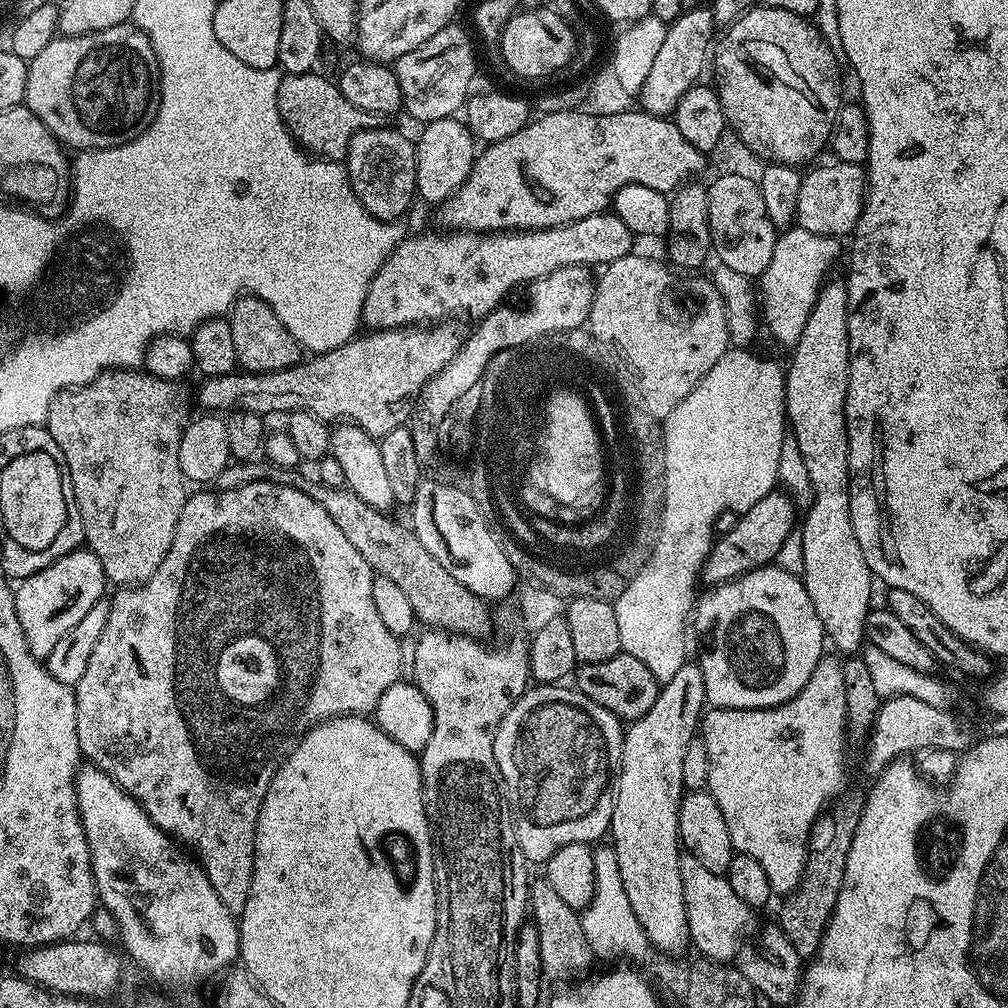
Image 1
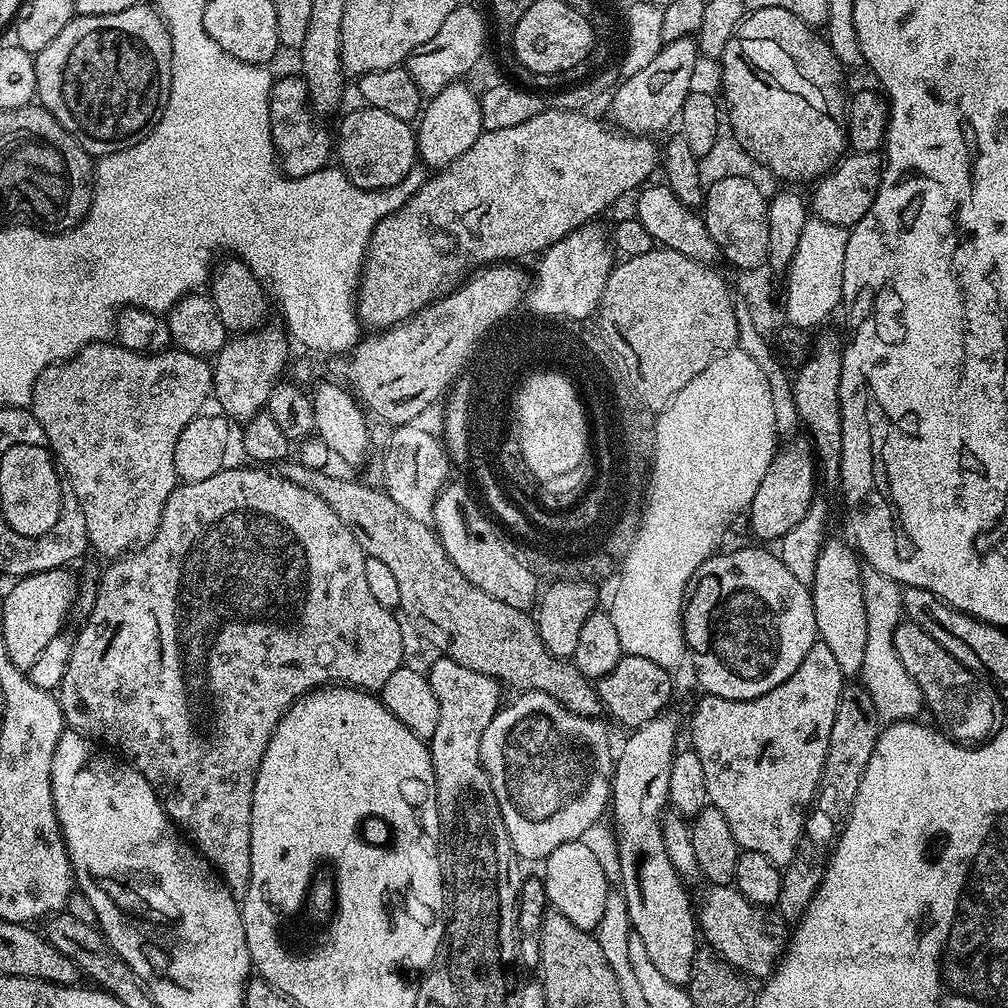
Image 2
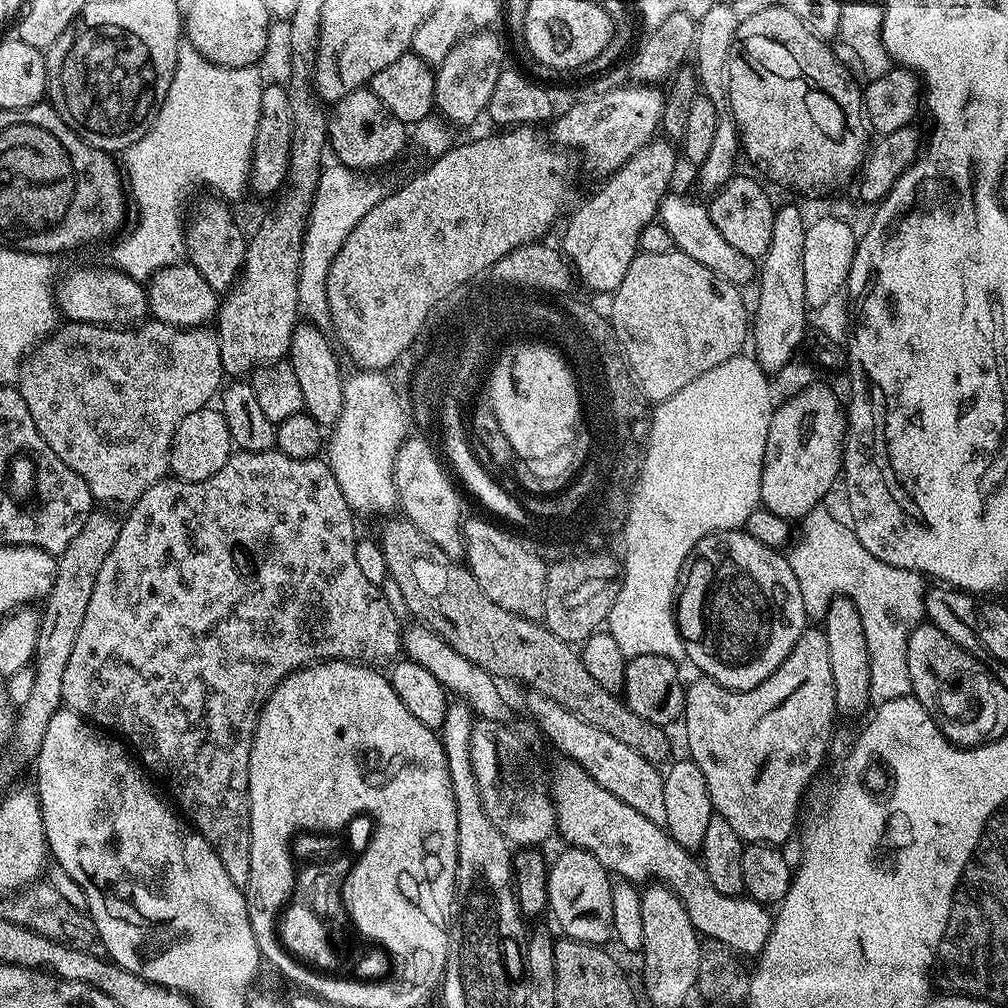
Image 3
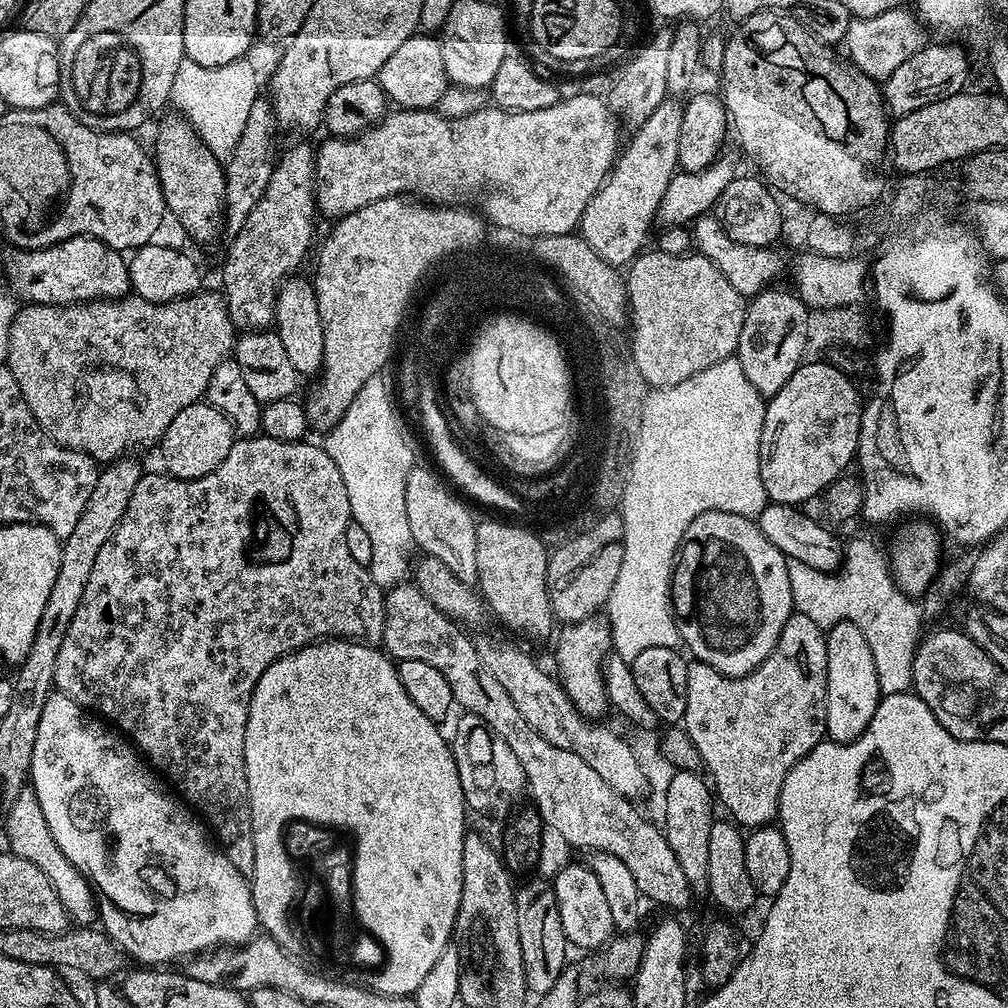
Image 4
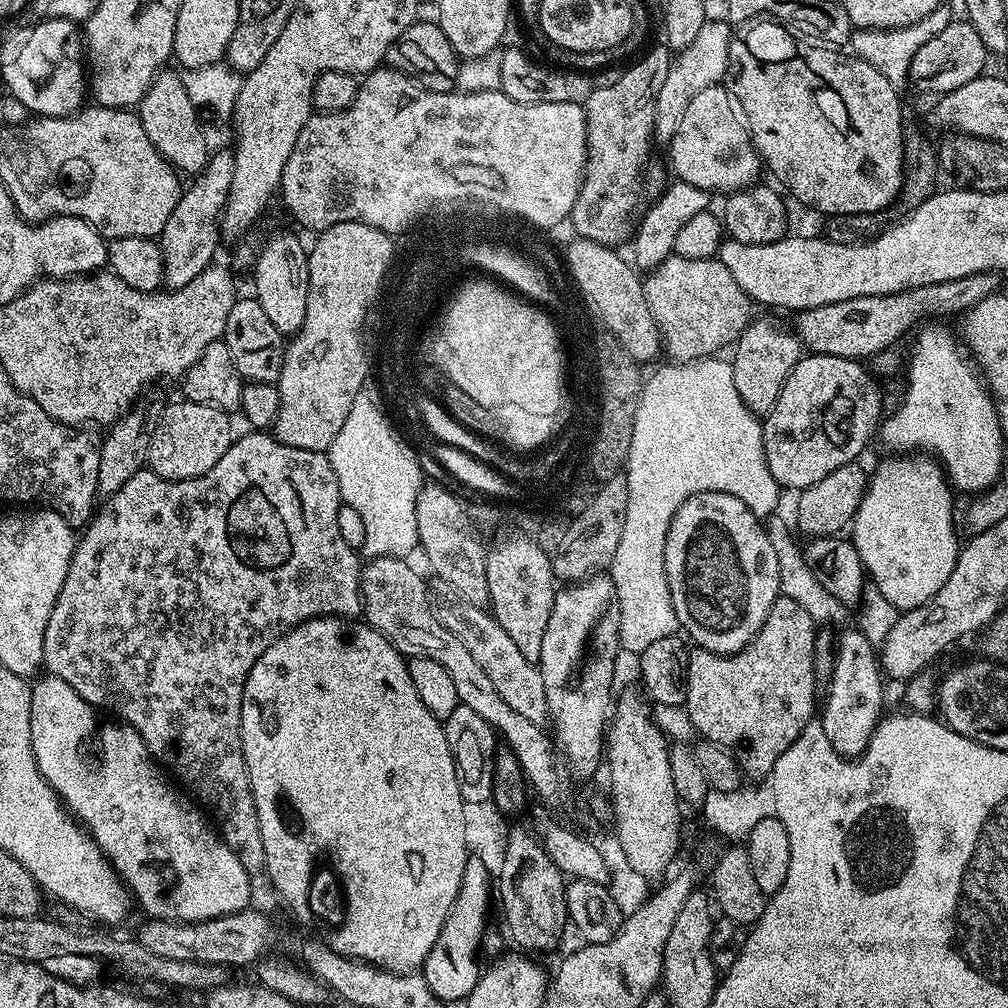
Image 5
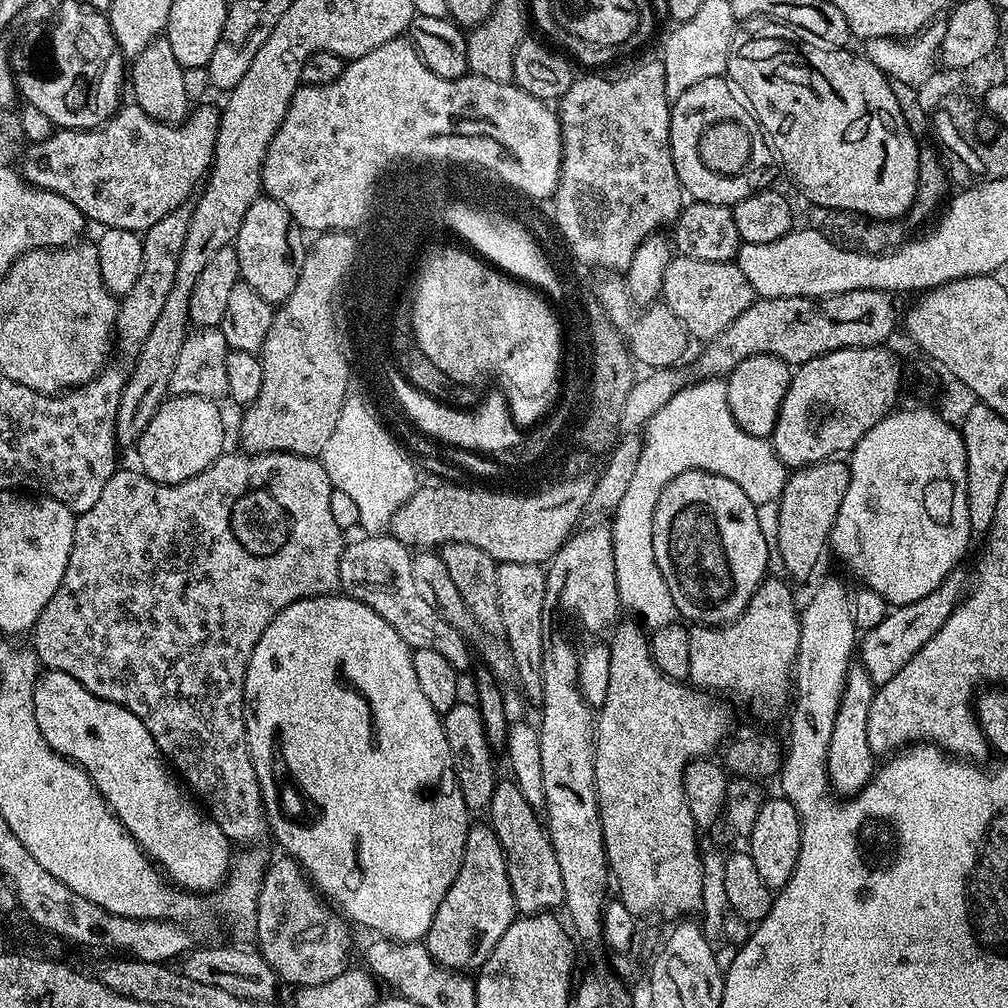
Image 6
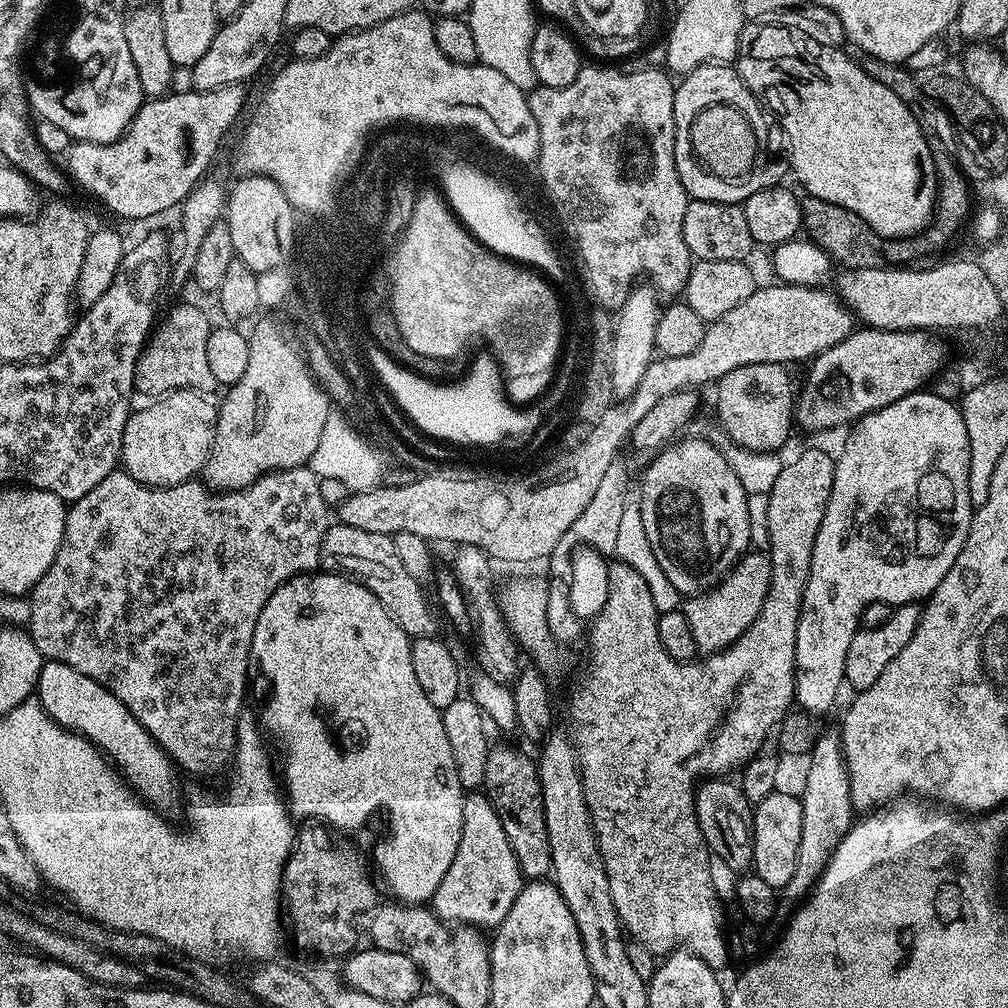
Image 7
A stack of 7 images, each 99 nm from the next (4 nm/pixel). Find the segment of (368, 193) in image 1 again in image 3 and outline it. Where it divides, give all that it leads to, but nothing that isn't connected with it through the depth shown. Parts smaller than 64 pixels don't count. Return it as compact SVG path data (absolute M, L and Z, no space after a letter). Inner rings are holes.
M365 86L346 94L341 100L331 105L328 117L328 144L337 161L361 174L367 173L367 168L375 164L384 164L392 160L407 145L410 140L410 132L406 125L372 92L371 87Z

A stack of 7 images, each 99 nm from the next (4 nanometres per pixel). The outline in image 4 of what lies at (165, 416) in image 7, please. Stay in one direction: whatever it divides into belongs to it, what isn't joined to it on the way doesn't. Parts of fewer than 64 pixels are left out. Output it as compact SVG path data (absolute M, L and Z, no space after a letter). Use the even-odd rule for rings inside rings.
M201 402L186 406L166 426L166 434L158 442L160 456L164 459L163 471L176 480L197 480L210 474L216 467L221 466L230 452L234 441L232 423L220 413L214 405Z

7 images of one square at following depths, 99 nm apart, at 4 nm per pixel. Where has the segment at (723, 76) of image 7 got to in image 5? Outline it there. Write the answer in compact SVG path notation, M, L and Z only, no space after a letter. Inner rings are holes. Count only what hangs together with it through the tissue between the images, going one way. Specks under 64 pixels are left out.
M713 86L694 93L690 98L690 106L686 106L678 128L674 130L672 139L666 144L668 156L672 159L672 168L676 171L675 179L690 182L690 186L698 186L709 194L731 194L757 183L759 176L756 175L762 172L762 161L757 152L736 152L734 160L722 156L722 160L714 162L714 154L728 154L732 140L730 130L748 130L744 113L740 111L740 105L731 91L724 86Z

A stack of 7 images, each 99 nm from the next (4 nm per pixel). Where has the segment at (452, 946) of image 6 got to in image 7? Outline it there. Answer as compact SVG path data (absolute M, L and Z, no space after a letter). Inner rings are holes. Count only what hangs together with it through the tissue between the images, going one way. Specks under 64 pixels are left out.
M483 794L465 795L462 806L462 838L458 838L458 850L446 878L438 882L438 890L430 901L431 911L448 926L471 926L476 930L495 929L510 914L514 898L518 898L526 877L520 873L518 858L510 850L506 830L494 814L494 806Z

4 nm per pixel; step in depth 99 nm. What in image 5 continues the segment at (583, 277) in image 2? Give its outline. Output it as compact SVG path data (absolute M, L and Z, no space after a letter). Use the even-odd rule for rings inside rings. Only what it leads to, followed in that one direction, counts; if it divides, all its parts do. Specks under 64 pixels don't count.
M706 22L698 34L690 42L690 46L679 53L674 60L674 80L677 80L677 92L672 96L671 83L666 83L656 92L654 102L654 136L657 141L667 142L672 139L674 130L678 128L678 122L682 120L682 114L686 112L686 106L690 106L690 98L696 92L719 85L720 80L725 79L729 71L728 43L732 40L733 33L727 23L712 24Z

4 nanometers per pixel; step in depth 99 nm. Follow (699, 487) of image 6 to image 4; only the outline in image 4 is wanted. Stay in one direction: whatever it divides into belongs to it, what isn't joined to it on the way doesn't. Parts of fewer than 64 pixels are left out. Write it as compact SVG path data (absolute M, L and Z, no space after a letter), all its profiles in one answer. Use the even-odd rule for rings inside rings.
M717 508L698 514L684 535L672 570L672 610L680 639L695 659L714 666L724 676L745 676L753 672L774 650L782 626L794 611L790 594L788 560L762 534L750 516L730 514Z

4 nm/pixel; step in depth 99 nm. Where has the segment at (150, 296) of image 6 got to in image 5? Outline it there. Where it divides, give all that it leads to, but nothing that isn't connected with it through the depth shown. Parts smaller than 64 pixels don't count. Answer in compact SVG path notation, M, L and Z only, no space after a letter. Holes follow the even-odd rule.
M213 151L208 157L207 166L193 179L196 181L190 188L185 187L181 191L178 206L174 206L174 214L166 218L166 226L158 237L160 253L164 259L165 289L186 286L213 263L216 244L221 243L218 221L228 201L230 182L234 182L235 161L236 157L231 151Z

